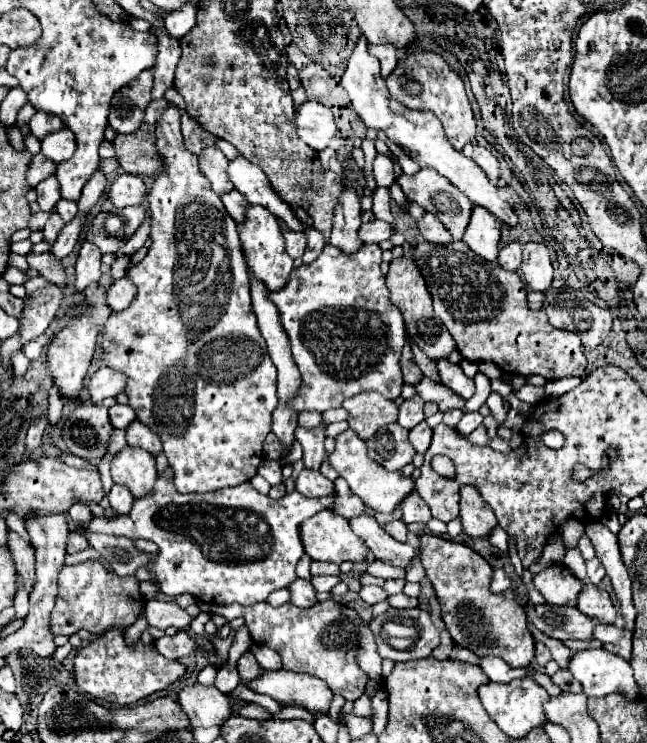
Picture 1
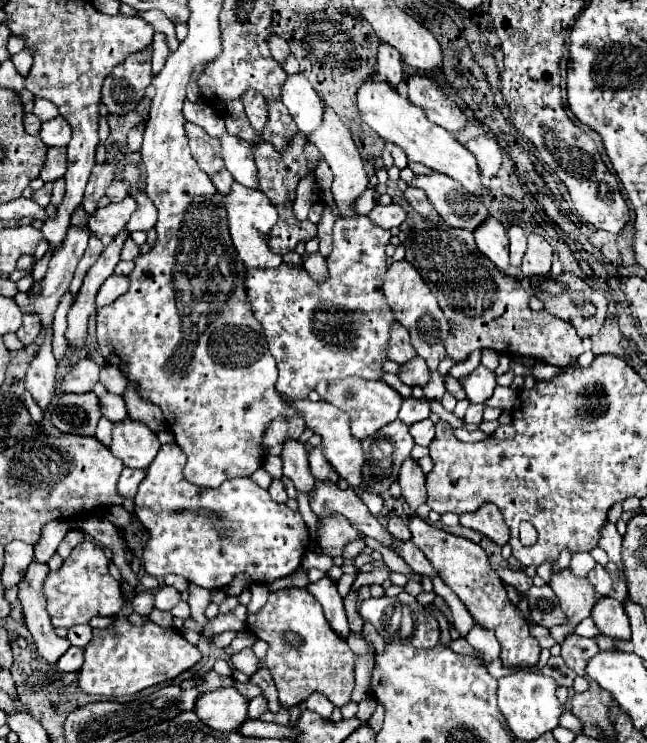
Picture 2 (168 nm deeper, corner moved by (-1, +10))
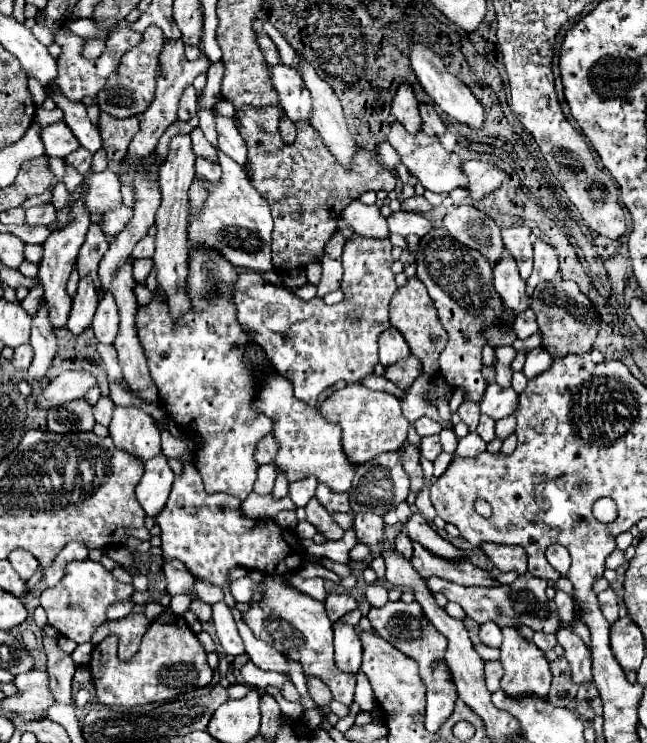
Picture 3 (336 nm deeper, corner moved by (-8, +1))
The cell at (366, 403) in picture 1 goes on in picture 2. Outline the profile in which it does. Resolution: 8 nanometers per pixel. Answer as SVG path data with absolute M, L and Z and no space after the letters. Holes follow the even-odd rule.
M347 378L347 380L333 380L327 386L325 400L337 408L341 408L351 420L351 434L357 440L373 436L379 428L387 426L391 420L397 420L397 412L401 408L401 394L387 386L383 380L363 380L363 378Z

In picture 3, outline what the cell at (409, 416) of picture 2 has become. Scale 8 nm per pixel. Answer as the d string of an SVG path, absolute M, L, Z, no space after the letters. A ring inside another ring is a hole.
M420 417L420 419L414 423L414 427L416 427L416 433L418 433L420 437L426 437L426 435L438 435L438 433L442 431L440 423L436 423L436 421L428 419L428 417Z

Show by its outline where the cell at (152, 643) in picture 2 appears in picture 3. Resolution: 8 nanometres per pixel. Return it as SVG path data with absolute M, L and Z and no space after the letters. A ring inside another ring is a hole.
M162 613L158 619L154 619L142 637L138 653L130 661L120 661L116 653L118 653L118 637L110 635L100 645L94 647L92 661L90 661L90 673L92 673L94 687L96 687L96 699L98 699L98 703L108 705L108 707L112 707L112 705L132 707L132 705L146 705L152 701L164 701L164 699L182 695L186 691L204 687L212 681L212 669L206 661L206 651L204 651L202 643L198 641L196 633L186 625L182 615Z

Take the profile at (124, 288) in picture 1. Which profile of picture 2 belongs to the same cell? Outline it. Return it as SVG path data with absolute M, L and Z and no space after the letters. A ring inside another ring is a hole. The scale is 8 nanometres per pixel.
M117 274L109 276L103 282L103 286L99 288L99 294L97 294L97 300L95 300L97 302L97 310L107 306L107 304L111 304L111 302L115 302L121 294L127 292L127 288L129 288L129 278L127 276L117 276Z

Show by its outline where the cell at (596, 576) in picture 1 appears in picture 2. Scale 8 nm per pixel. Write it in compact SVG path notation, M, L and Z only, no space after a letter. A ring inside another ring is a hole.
M595 566L591 572L589 572L589 582L593 584L593 588L595 588L595 598L599 600L599 598L605 598L605 596L609 596L609 592L611 592L611 576L607 574L607 570L603 568L603 566Z

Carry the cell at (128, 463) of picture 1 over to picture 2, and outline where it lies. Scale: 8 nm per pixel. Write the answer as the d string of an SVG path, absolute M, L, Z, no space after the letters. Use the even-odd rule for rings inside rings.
M129 416L115 422L113 442L109 450L115 458L123 460L125 466L147 468L159 448L161 448L161 442L157 440L155 432L147 428L147 424L139 420L129 420Z

